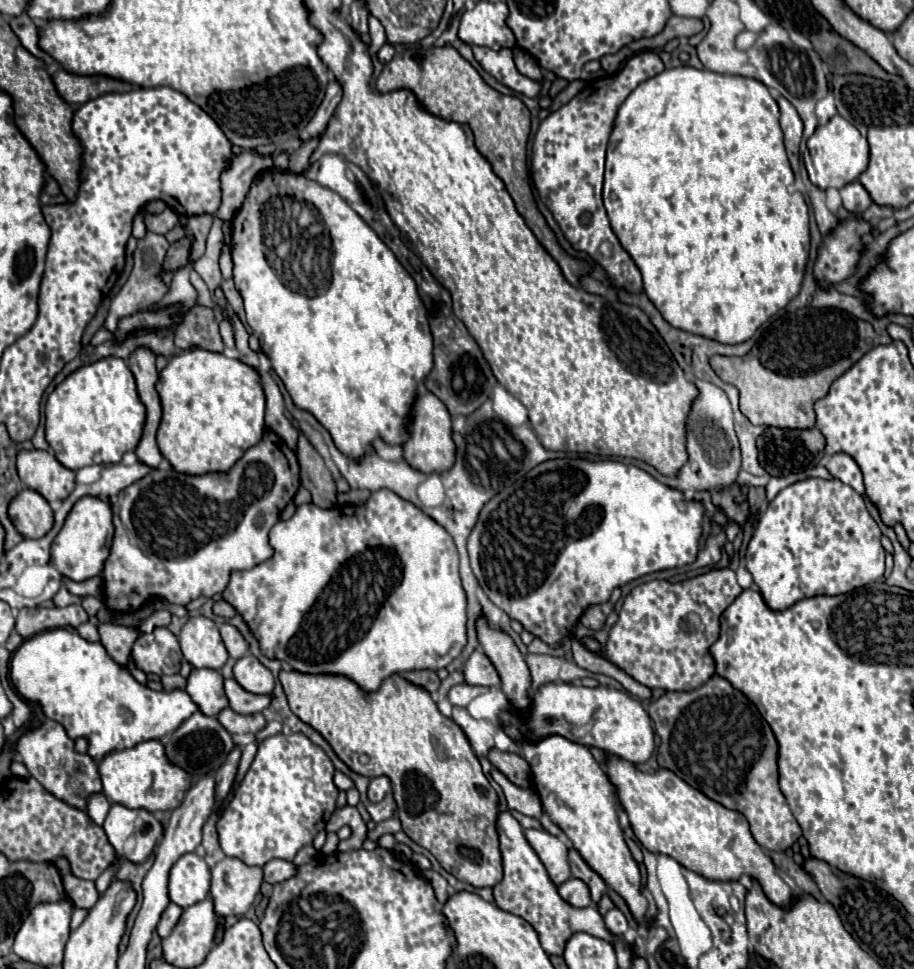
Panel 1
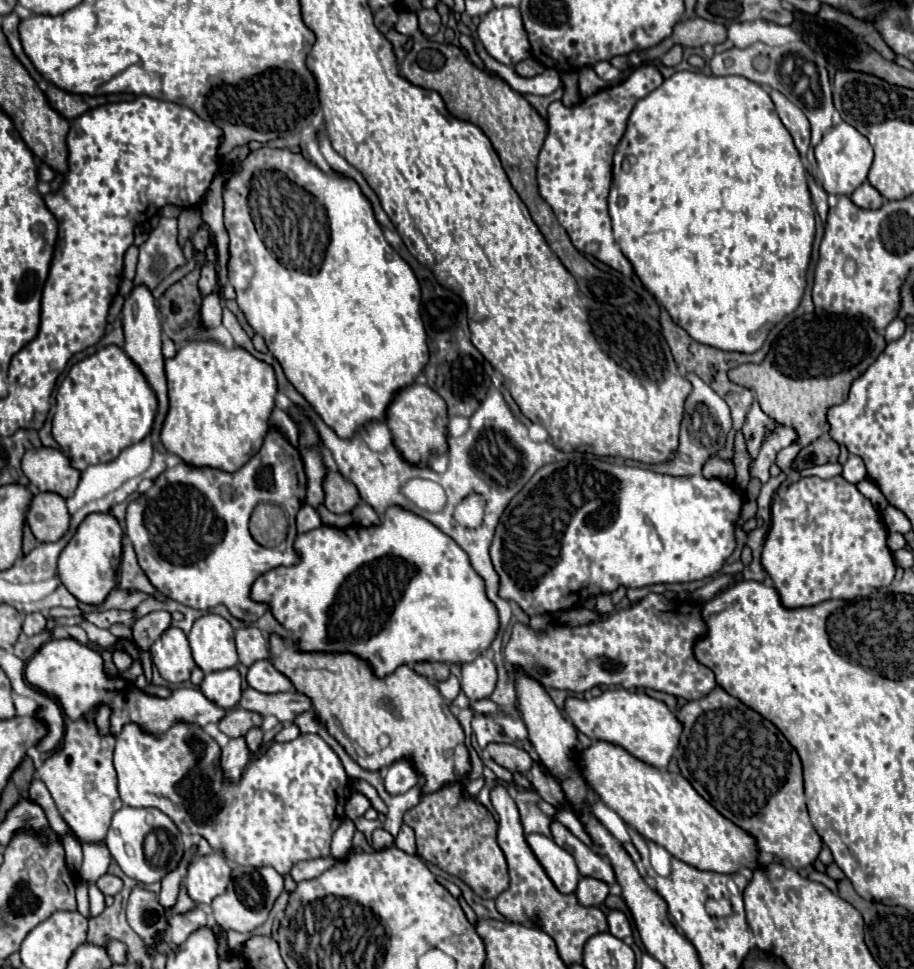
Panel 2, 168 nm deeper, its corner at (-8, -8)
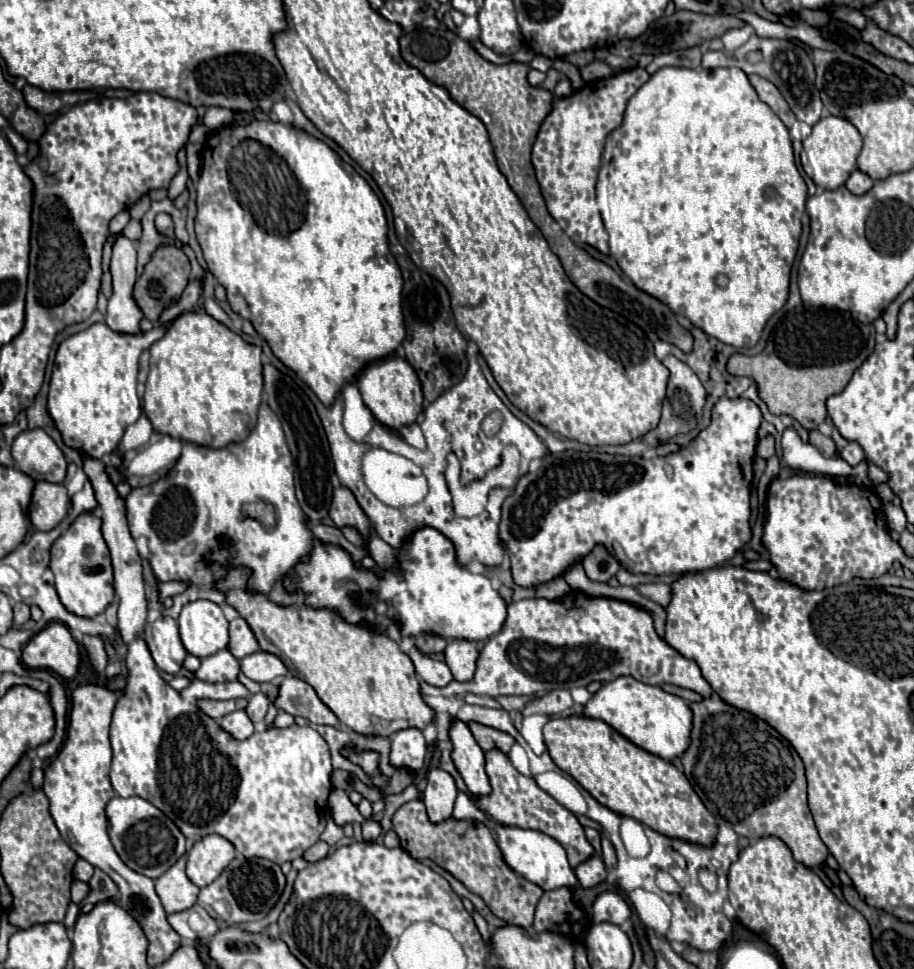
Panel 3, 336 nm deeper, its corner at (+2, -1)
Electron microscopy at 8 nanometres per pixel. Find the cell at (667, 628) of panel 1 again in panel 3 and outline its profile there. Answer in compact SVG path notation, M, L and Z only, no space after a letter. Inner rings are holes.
M570 591L558 601L522 599L510 603L504 629L490 637L478 655L474 677L462 685L438 689L438 693L444 697L458 693L542 695L554 689L586 687L592 681L608 683L620 675L632 675L648 685L672 683L692 689L704 699L712 695L698 665L656 635L652 617L644 609L618 599L590 597L582 591Z

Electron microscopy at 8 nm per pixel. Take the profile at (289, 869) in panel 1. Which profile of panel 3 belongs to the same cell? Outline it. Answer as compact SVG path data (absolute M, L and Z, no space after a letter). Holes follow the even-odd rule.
M318 841L318 843L314 843L314 845L304 853L304 857L306 857L308 861L320 861L320 859L324 859L328 853L330 853L330 845L328 845L326 841Z

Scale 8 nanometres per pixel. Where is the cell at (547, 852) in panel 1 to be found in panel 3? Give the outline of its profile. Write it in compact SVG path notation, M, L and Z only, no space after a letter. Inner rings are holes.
M458 791L452 817L460 821L464 815L482 821L486 827L490 827L490 829L496 833L498 847L500 847L500 851L502 851L502 859L506 861L506 865L508 865L514 873L522 875L522 877L528 879L530 883L536 883L536 885L542 887L544 891L548 891L548 889L558 889L558 887L574 887L574 885L576 885L576 875L574 875L572 867L568 865L566 851L562 849L562 845L560 845L558 841L554 841L554 839L548 837L546 833L540 833L540 831L534 831L534 829L520 829L520 827L502 827L502 825L496 825L496 821L492 821L490 817L486 817L482 811L478 811L478 809L472 805L470 797L468 797L464 791Z

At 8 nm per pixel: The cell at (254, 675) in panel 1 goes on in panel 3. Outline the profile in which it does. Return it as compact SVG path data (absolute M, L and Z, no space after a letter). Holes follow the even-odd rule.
M256 651L252 655L246 655L240 663L242 663L242 673L256 683L266 683L288 673L286 665L276 655L266 651Z

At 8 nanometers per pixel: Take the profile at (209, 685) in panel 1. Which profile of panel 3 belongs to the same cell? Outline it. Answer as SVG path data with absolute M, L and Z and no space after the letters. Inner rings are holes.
M222 649L202 659L196 679L210 681L210 683L222 683L222 681L234 681L238 673L240 673L240 661L228 649Z

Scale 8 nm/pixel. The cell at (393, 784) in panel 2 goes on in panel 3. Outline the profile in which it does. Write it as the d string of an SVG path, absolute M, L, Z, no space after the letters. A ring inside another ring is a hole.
M408 727L392 735L390 761L394 767L408 767L412 771L420 771L424 767L424 757L426 757L426 739L420 729Z

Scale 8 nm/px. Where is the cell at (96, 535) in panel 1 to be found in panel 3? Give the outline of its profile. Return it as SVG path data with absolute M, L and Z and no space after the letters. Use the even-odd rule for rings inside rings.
M82 513L52 545L50 569L56 579L54 585L58 585L58 597L70 613L86 619L94 619L96 615L104 613L114 599L112 561L100 527L102 521L98 517L92 513Z

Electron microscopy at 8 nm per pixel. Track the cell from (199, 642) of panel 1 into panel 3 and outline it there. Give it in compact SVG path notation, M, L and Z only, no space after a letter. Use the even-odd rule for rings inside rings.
M212 601L186 603L180 611L178 627L186 651L200 659L228 647L228 621L222 607Z

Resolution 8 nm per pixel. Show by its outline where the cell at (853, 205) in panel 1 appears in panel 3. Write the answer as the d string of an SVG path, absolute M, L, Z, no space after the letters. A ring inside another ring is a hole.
M856 169L856 171L850 175L850 179L846 181L846 187L848 187L850 193L854 193L854 195L864 195L866 191L872 189L872 185L874 185L874 181L872 181L866 173L862 173L860 169Z

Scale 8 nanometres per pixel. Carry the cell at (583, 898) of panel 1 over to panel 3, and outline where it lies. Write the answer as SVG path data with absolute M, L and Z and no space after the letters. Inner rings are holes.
M596 853L576 867L576 877L580 879L582 887L598 885L598 883L602 883L606 879L606 875L608 875L608 869L606 869L602 857L596 855Z

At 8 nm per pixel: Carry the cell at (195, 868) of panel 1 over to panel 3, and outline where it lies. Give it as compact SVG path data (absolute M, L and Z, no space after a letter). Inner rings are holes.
M206 835L204 839L196 841L188 851L188 879L198 887L210 885L234 859L234 855L234 845L228 839L220 835Z

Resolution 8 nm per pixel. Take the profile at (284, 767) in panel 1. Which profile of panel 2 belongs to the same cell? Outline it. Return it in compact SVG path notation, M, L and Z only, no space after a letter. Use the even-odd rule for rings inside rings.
M126 724L122 728L122 734L116 738L116 748L114 748L114 768L118 772L118 792L120 798L126 806L132 808L158 808L162 810L176 826L182 834L200 834L208 840L208 844L216 850L222 852L226 856L228 862L236 862L242 866L252 866L252 868L262 868L262 866L272 866L278 874L286 876L292 868L292 864L300 862L300 860L314 860L314 858L322 858L330 854L330 840L332 834L336 832L336 828L342 824L344 818L344 804L350 796L350 780L346 776L346 772L342 774L342 762L340 758L334 754L334 750L318 736L318 734L300 734L296 740L292 742L284 742L284 744L270 744L262 756L254 758L248 762L248 766L242 772L242 782L240 784L232 784L232 782L224 782L222 780L222 770L220 770L220 748L216 744L216 740L212 736L208 736L202 728L196 728L194 724L176 724L176 728L170 728L168 734L156 738L156 736L148 736L146 732L142 732L136 724Z

